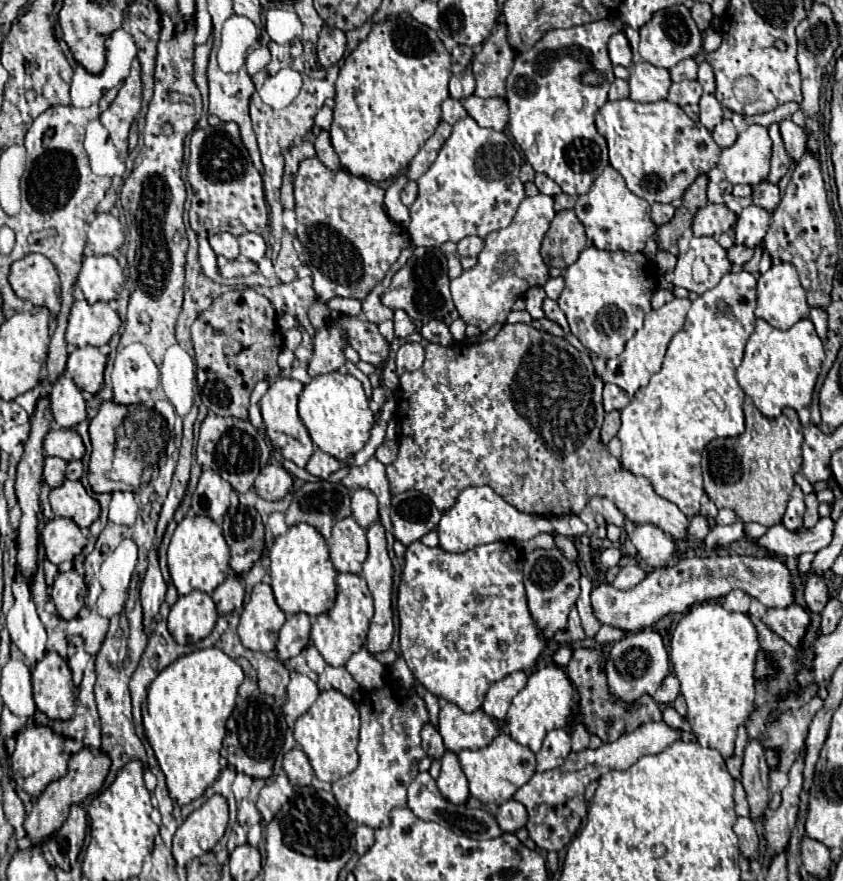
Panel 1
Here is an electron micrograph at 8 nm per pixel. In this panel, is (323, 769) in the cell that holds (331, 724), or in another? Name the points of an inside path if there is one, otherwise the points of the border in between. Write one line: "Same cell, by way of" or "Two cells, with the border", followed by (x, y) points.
Same cell, by way of (327, 747)

